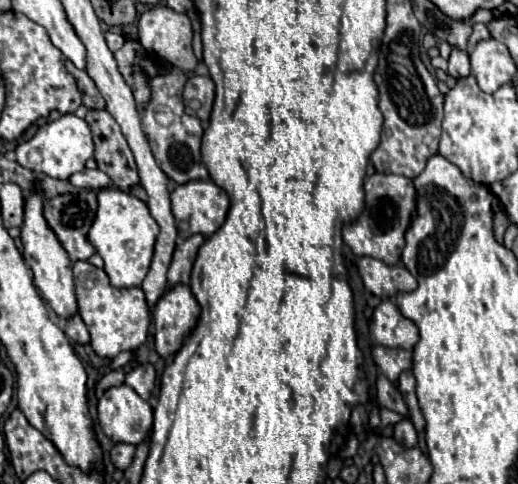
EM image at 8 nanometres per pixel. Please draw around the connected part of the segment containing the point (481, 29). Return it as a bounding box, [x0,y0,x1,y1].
[470,24,490,46]

